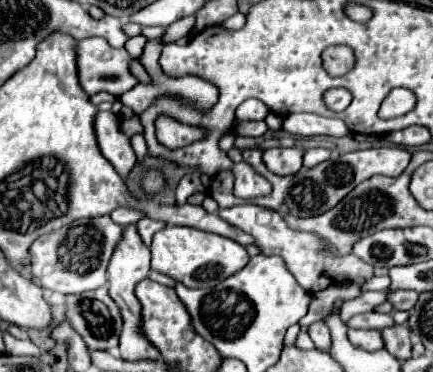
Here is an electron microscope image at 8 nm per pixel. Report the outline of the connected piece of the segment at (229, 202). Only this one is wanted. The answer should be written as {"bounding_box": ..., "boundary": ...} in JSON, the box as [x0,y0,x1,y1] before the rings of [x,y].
{"bounding_box":[210,171,243,208],"boundary":[[[222,171],[213,178],[210,194],[217,200],[219,208],[229,208],[229,206],[235,206],[235,204],[243,202],[243,200],[235,198],[232,194],[234,180],[234,175],[231,171]]]}

